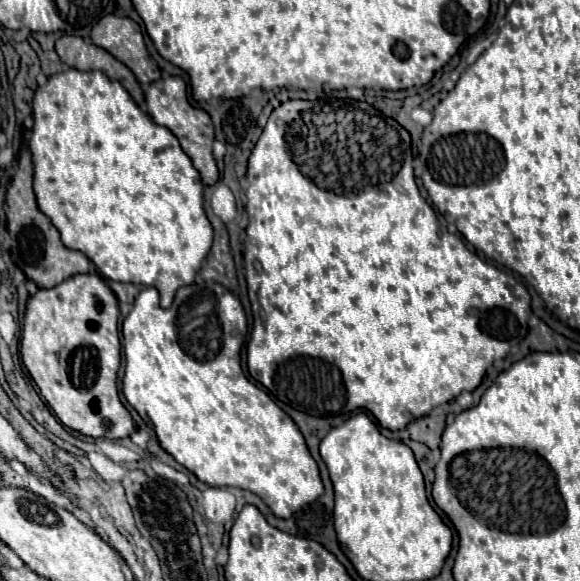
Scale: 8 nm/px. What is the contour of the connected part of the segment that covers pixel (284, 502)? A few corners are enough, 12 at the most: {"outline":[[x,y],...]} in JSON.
{"outline":[[219,283],[123,321],[131,407],[213,487],[289,519],[323,495],[295,421],[241,371]]}

